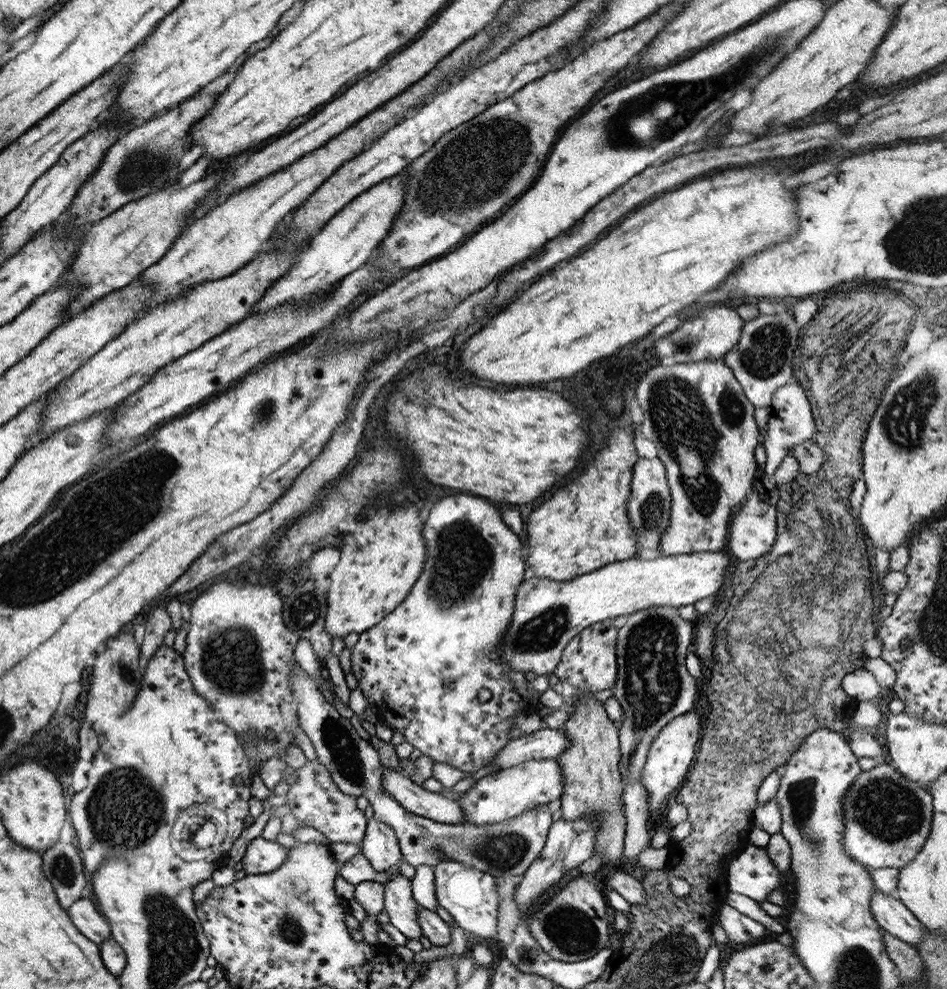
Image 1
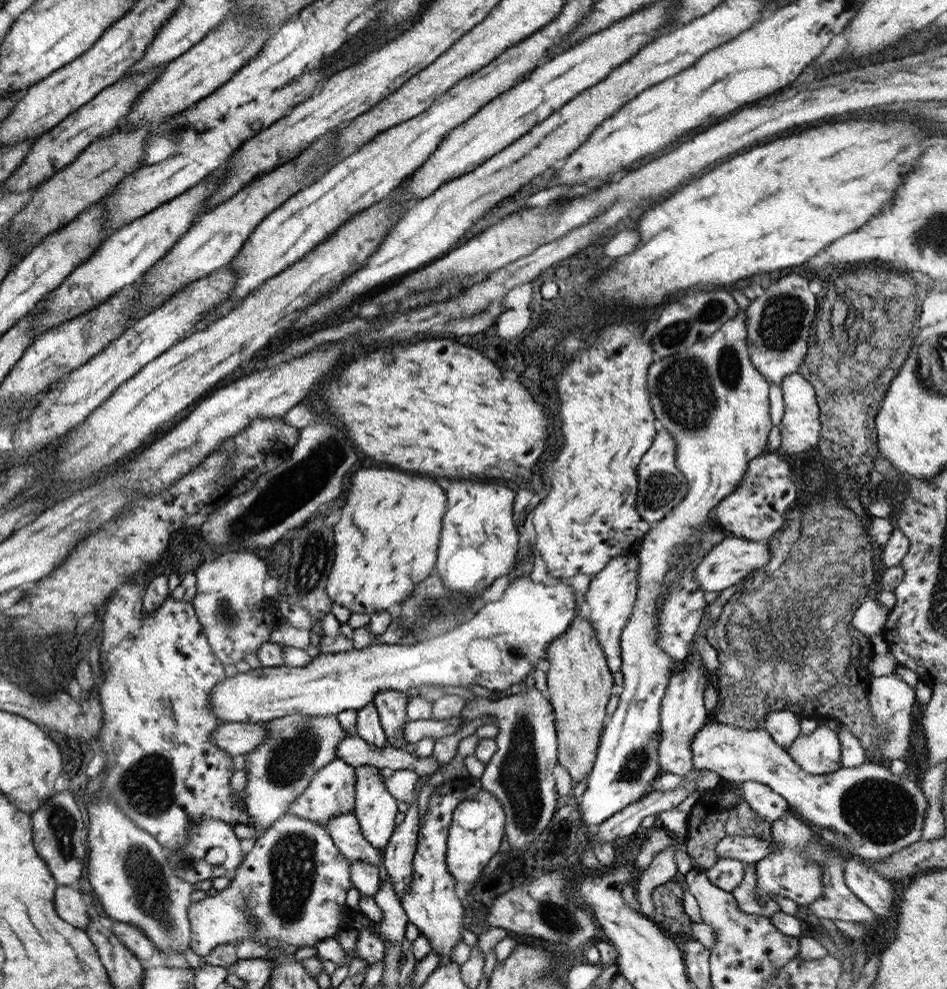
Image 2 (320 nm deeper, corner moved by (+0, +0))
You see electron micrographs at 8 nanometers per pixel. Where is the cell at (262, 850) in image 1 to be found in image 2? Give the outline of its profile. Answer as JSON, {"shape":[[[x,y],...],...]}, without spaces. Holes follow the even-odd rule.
{"shape":[[[201,819],[198,823],[188,828],[184,837],[186,841],[180,849],[164,851],[166,853],[167,866],[173,870],[173,874],[183,882],[188,882],[191,885],[210,878],[217,878],[217,876],[229,875],[239,866],[245,856],[241,851],[239,839],[235,837],[232,831],[232,825],[219,819]],[[209,848],[222,848],[226,854],[225,860],[219,865],[208,864],[205,861],[205,854],[207,854]]]}

